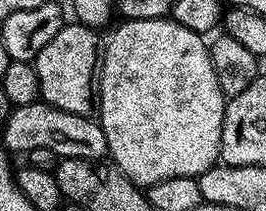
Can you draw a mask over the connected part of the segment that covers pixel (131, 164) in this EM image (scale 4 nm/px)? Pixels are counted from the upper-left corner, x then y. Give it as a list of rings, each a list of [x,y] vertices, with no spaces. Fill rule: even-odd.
[[[170,17],[149,21],[129,19],[118,25],[102,48],[101,74],[97,79],[97,121],[103,126],[110,162],[143,189],[157,181],[169,181],[169,177],[198,177],[216,166],[219,159],[225,106],[204,36],[185,29],[185,25]]]

